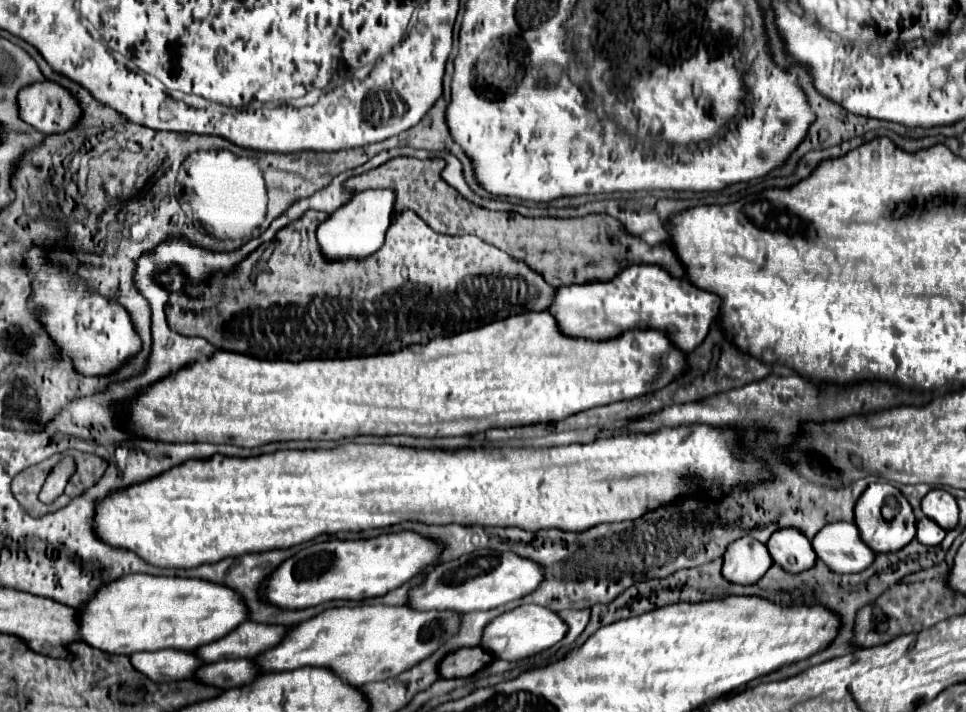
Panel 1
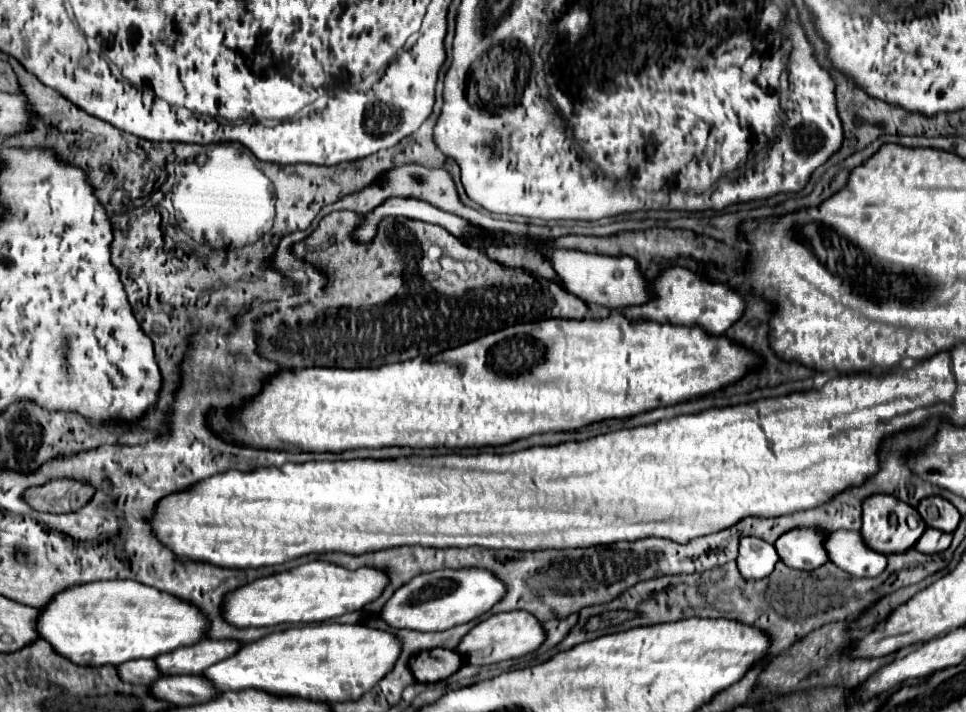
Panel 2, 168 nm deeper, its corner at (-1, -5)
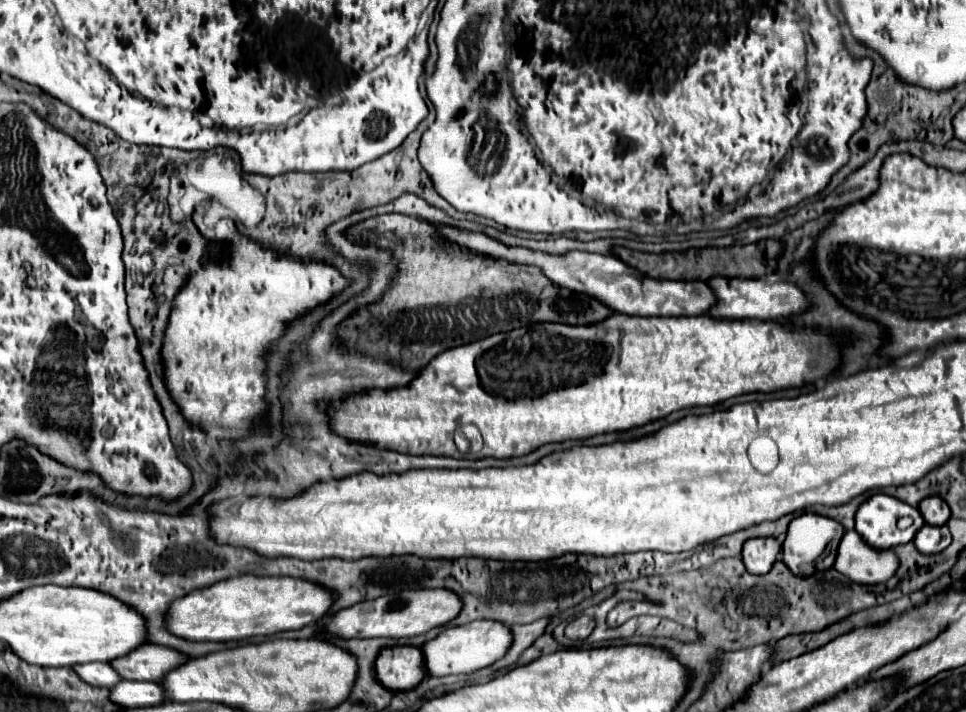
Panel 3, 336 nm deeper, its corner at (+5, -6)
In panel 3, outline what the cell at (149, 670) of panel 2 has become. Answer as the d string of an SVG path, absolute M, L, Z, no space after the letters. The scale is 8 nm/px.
M91 662L91 664L77 666L73 670L87 684L99 686L99 688L113 688L113 686L117 686L117 682L123 682L121 674L117 674L117 670L113 670L113 666L109 662Z

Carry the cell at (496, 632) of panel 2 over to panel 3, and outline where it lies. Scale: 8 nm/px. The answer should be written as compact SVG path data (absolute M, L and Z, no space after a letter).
M475 620L463 626L447 628L437 638L427 642L423 646L425 664L429 670L429 676L447 676L447 674L469 674L479 668L485 668L499 658L503 658L513 644L511 628L497 620Z

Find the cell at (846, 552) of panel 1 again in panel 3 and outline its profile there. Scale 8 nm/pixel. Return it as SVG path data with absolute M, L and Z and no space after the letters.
M855 530L845 532L837 546L833 568L859 584L879 584L889 580L899 566L893 550L873 550Z

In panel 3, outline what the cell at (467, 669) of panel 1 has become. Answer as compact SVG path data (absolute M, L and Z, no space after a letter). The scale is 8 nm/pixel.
M391 646L381 650L375 662L377 680L391 690L411 690L427 678L427 666L421 648Z

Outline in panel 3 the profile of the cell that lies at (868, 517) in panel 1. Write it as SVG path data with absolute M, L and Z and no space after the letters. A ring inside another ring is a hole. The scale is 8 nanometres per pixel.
M873 494L855 514L855 530L877 550L889 550L911 542L923 524L925 520L917 508L887 494ZM901 516L913 516L913 526L909 530L897 528L897 520Z

